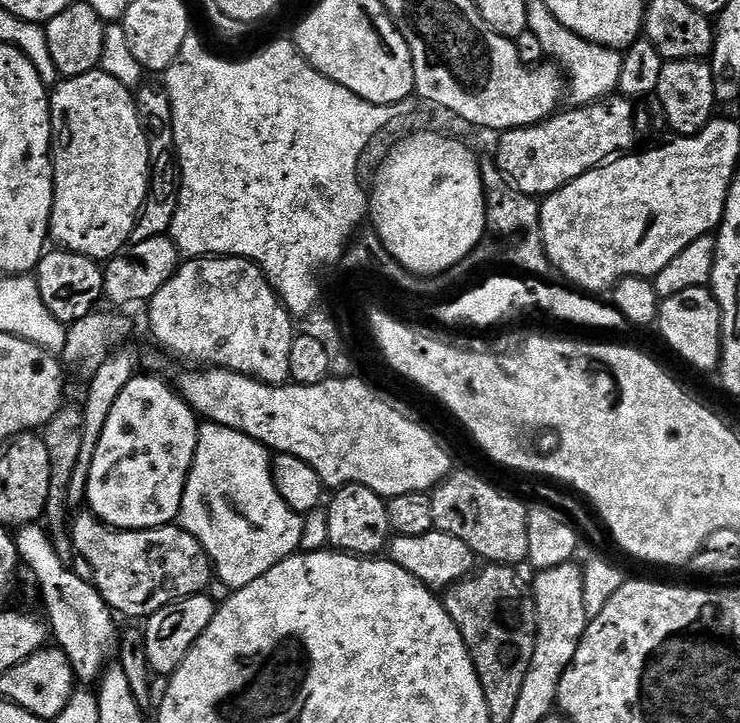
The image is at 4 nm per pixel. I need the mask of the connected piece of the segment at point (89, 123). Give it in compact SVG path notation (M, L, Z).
M104 71L61 79L50 92L54 206L48 230L61 249L89 256L97 262L107 262L125 251L144 208L148 182L154 175L152 146L140 118L137 97L132 97L131 90L118 77Z

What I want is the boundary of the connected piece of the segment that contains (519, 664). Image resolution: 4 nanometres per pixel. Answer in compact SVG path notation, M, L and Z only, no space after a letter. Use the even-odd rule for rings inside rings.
M489 563L484 569L473 571L443 593L444 609L466 642L466 650L474 662L476 672L526 672L530 666L532 646L536 635L536 603L529 581L519 576L515 567Z

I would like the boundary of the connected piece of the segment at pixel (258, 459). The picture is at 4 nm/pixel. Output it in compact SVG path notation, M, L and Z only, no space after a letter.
M211 422L201 423L198 430L198 446L194 450L194 462L182 494L182 506L178 517L179 527L198 538L206 554L212 559L214 576L228 590L245 588L250 582L258 582L266 570L278 566L287 556L297 555L303 540L305 517L295 512L278 494L272 477L273 453L254 438Z

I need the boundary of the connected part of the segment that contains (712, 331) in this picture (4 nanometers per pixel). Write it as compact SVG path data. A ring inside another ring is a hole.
M711 287L681 290L659 301L655 327L660 327L660 336L689 364L700 372L715 373L720 366L720 335L722 318L720 307Z

